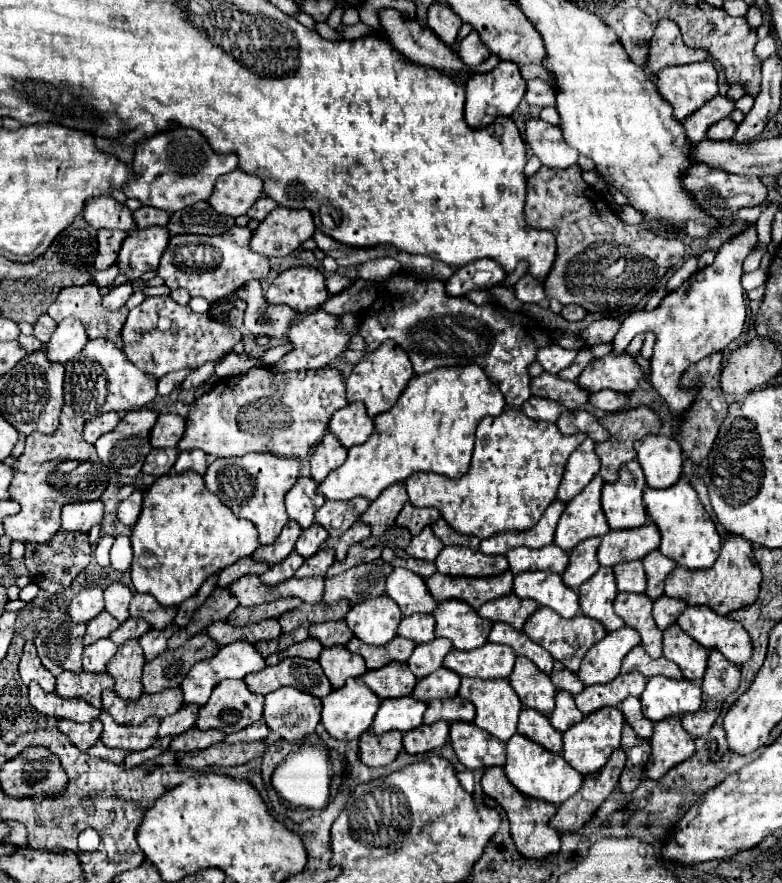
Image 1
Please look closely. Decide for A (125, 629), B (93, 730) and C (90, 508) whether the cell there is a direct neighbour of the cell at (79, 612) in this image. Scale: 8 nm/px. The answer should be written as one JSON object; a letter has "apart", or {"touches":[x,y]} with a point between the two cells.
{"A":"apart","B":"apart","C":"apart"}

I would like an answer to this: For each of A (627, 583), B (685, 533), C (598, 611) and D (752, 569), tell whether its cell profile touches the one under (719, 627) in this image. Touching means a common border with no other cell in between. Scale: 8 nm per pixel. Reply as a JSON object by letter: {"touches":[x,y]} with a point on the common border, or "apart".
{"A":"apart","B":"apart","C":"apart","D":{"touches":[708,607]}}

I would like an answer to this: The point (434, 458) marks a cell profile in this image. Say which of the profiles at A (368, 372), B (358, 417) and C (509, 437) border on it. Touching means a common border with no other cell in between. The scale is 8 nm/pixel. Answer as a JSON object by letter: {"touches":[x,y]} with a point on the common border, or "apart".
{"A":{"touches":[396,401]},"B":{"touches":[367,438]},"C":{"touches":[470,457]}}

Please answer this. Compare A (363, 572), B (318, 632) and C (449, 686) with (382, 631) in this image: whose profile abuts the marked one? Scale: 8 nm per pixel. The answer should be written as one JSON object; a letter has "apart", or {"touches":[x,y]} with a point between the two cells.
{"A":{"touches":[367,599]},"B":{"touches":[348,627]},"C":"apart"}

